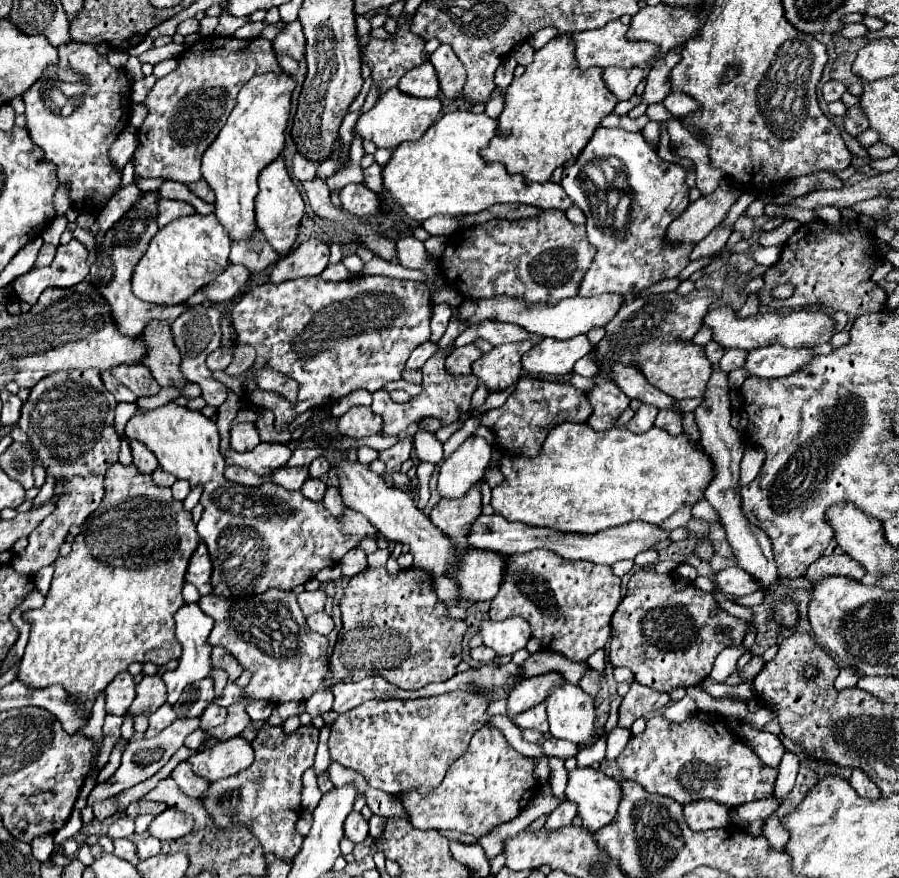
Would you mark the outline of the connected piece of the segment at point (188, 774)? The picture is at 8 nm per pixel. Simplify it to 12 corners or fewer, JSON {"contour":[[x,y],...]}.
{"contour":[[189,761],[171,771],[175,783],[189,797],[203,797],[207,779],[191,771]]}

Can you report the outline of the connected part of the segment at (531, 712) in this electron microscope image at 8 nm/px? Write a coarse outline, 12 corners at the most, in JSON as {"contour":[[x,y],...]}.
{"contour":[[543,705],[523,711],[513,723],[525,729],[547,731],[547,715]]}

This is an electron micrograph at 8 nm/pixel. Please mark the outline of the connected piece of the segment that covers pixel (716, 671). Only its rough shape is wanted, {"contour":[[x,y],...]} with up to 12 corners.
{"contour":[[727,647],[715,659],[709,677],[723,683],[743,655],[741,647]]}

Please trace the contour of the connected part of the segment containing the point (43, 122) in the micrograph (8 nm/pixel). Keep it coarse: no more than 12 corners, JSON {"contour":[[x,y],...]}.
{"contour":[[93,45],[59,47],[23,93],[29,137],[77,209],[121,187],[109,147],[131,83]]}

